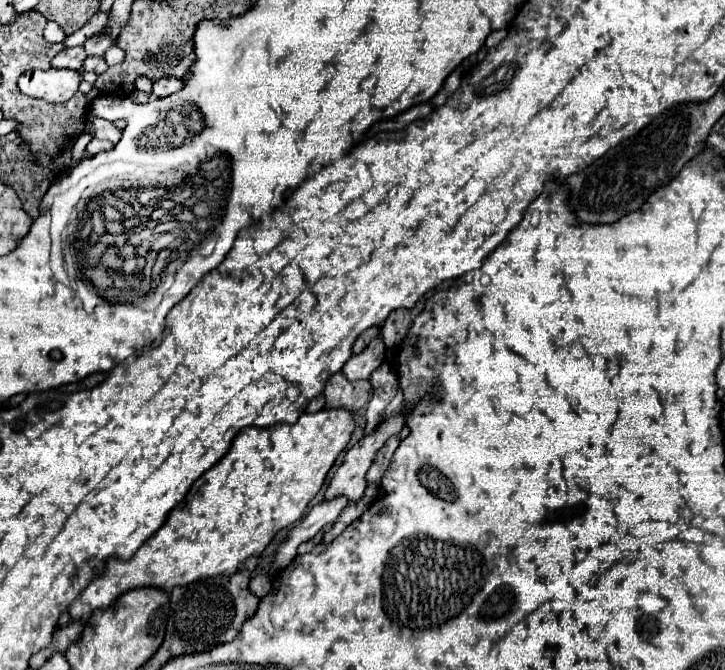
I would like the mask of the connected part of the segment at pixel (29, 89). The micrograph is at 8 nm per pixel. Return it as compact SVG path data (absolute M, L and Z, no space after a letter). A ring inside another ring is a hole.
M34 69L26 71L18 79L18 87L24 95L46 99L46 101L68 101L80 85L80 73L72 69Z

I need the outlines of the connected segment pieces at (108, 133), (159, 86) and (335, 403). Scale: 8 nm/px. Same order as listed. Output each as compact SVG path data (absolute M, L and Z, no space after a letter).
M88 107L86 109L86 113L84 113L84 133L92 133L94 137L98 137L98 139L108 139L108 141L112 141L112 143L116 143L118 139L120 139L120 129L116 129L110 121L106 121L106 119L100 119L100 117L96 117L94 113L92 113L92 107Z
M160 77L154 81L154 95L160 97L160 95L170 95L174 91L182 89L182 81L176 79L176 77Z
M336 373L328 379L324 397L326 397L326 407L328 409L348 409L350 413L356 413L368 403L370 397L370 381L354 381L348 383L348 379L342 373Z

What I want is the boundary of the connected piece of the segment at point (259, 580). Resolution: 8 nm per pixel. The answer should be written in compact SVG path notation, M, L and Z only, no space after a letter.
M256 575L250 579L250 591L258 597L264 597L270 593L270 587L272 587L272 581L268 575Z

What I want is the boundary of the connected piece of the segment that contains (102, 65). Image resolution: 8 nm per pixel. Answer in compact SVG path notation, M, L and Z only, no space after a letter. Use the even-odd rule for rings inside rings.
M88 57L86 61L84 61L84 67L82 67L84 71L94 71L96 75L100 75L100 73L104 73L106 69L108 69L108 65L106 65L106 61L104 61L104 57Z

